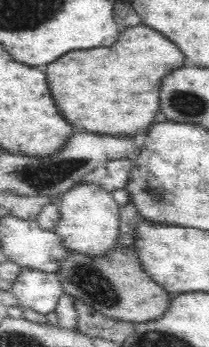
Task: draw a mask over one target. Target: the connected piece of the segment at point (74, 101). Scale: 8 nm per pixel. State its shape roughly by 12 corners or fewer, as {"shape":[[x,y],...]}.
{"shape":[[142,24],[47,65],[71,126],[144,134],[160,80],[185,64]]}

